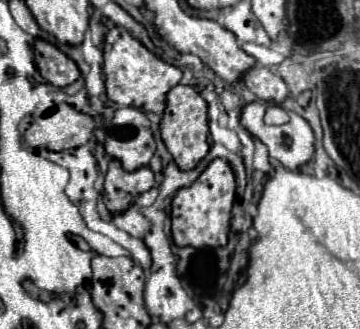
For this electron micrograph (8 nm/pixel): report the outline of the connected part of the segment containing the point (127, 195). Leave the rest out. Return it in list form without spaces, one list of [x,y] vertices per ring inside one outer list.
[[[119,160],[109,162],[109,170],[105,174],[103,184],[103,204],[115,216],[125,212],[139,194],[151,190],[155,186],[155,176],[151,168],[139,168],[135,172],[127,172]]]

